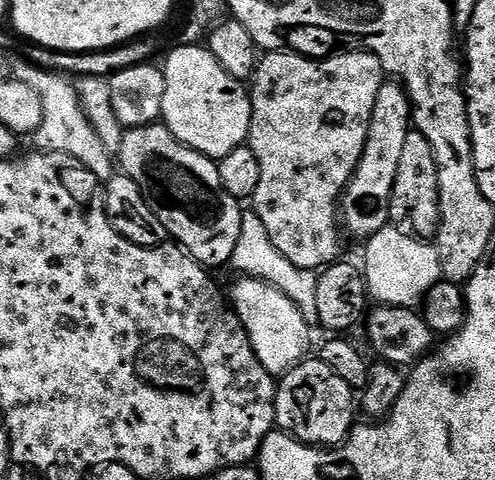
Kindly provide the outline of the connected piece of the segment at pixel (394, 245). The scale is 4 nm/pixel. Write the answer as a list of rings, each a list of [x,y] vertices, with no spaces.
[[[397,225],[379,229],[376,242],[385,243],[385,251],[373,255],[369,263],[367,282],[370,296],[378,304],[393,304],[399,307],[416,308],[424,300],[425,294],[436,283],[442,282],[441,258],[436,246]]]

